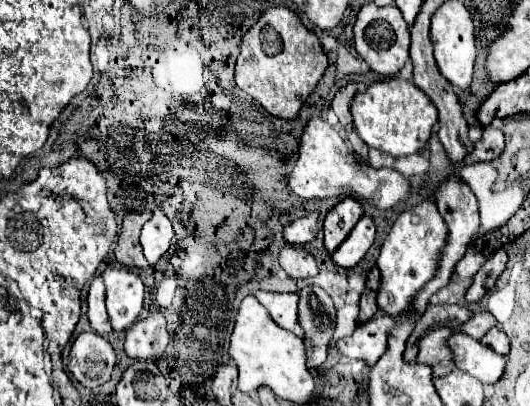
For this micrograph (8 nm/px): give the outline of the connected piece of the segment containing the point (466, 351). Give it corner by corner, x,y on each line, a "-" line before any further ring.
452,333
446,339
446,345
452,349
454,363
460,371
472,375
478,381
498,381
506,359
496,351
480,345
480,341
472,339
466,333

